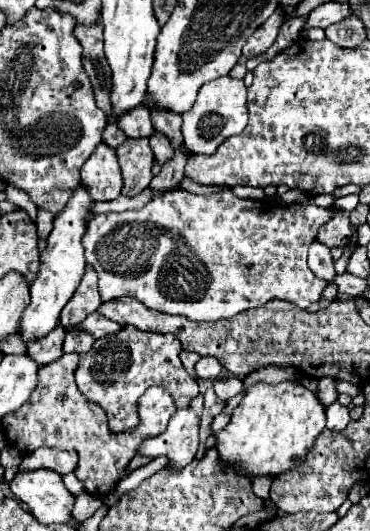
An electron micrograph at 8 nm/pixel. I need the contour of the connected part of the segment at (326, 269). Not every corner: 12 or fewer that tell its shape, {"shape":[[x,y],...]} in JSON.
{"shape":[[313,240],[309,268],[331,282],[337,274],[329,246]]}

